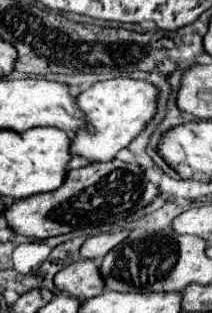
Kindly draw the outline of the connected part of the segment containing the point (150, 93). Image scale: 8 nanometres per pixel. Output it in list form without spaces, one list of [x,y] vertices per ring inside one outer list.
[[[110,79],[110,81],[98,81],[92,87],[80,91],[76,97],[78,109],[82,109],[86,117],[86,125],[90,129],[78,131],[70,141],[70,153],[74,157],[84,157],[90,163],[98,161],[110,161],[114,155],[128,147],[128,143],[142,133],[142,129],[148,125],[148,121],[154,117],[156,111],[156,87],[148,81],[136,81],[136,79]]]

